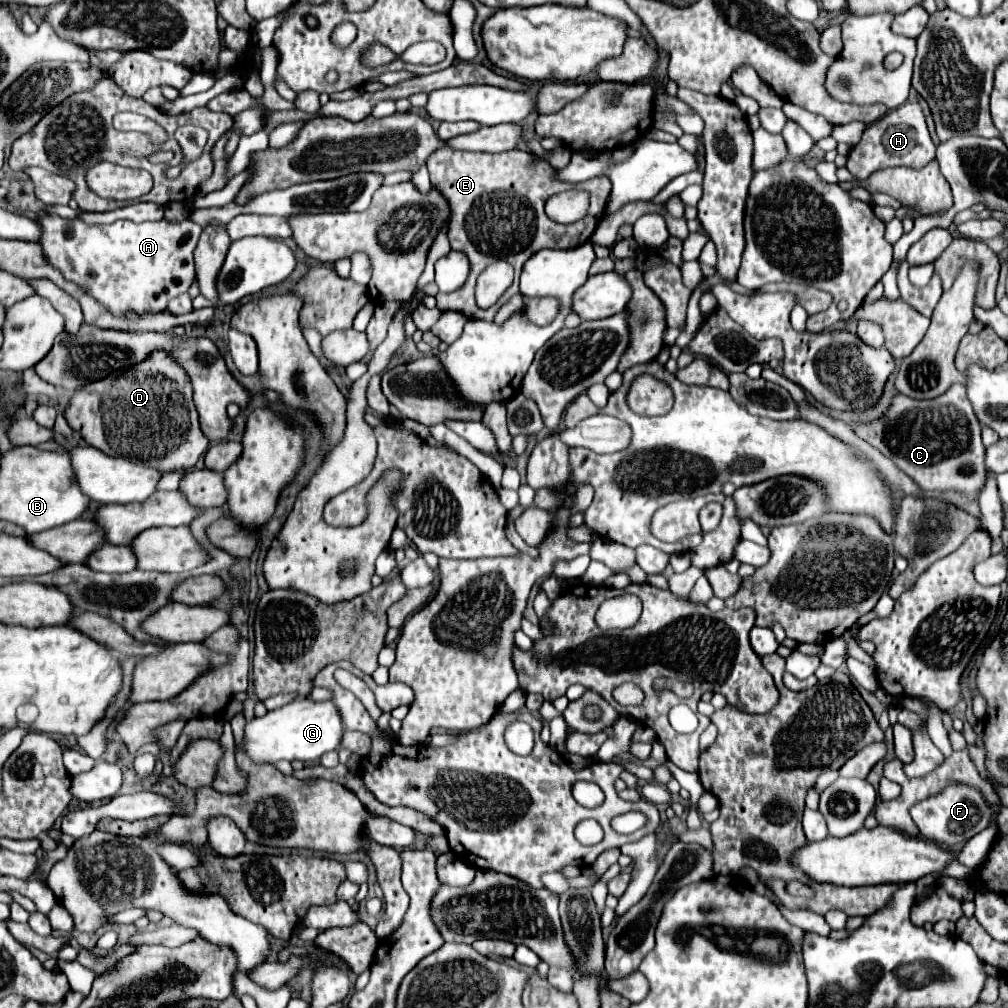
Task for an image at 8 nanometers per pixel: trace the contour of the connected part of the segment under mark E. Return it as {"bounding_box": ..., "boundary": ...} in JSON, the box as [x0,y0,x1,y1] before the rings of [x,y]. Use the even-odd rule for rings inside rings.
{"bounding_box":[426,147,611,321],"boundary":[[[450,147],[436,149],[426,161],[426,167],[430,171],[432,187],[448,201],[448,207],[452,209],[452,221],[448,239],[452,249],[464,251],[470,259],[472,271],[466,279],[466,283],[452,291],[452,293],[438,293],[436,295],[436,307],[440,311],[462,311],[470,319],[484,319],[492,321],[498,307],[518,293],[518,275],[522,271],[522,265],[528,261],[530,253],[536,253],[544,247],[578,247],[582,241],[588,241],[598,225],[598,221],[604,215],[606,201],[611,192],[611,182],[608,177],[592,177],[588,183],[590,187],[584,191],[590,191],[590,211],[584,219],[572,225],[558,225],[544,213],[544,203],[550,195],[574,189],[572,183],[562,183],[552,177],[552,169],[546,161],[534,163],[534,155],[524,149],[510,149],[502,153],[468,153],[468,151],[456,151]],[[504,259],[512,263],[514,267],[514,283],[508,287],[508,291],[488,309],[480,309],[474,303],[474,287],[476,277],[484,267],[490,263]]]}

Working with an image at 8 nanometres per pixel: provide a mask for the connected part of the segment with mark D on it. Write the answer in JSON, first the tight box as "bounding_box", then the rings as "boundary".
{"bounding_box":[66,351,208,473],"boundary":[[[152,351],[144,363],[126,373],[76,389],[66,407],[66,421],[88,445],[106,455],[114,451],[114,455],[152,465],[160,473],[192,469],[208,451],[208,439],[200,431],[192,401],[190,377],[168,351]]]}

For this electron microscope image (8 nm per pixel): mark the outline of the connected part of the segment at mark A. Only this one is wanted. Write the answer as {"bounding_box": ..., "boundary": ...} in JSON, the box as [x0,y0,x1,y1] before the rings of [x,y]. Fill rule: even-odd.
{"bounding_box":[38,213,202,319],"boundary":[[[40,213],[38,225],[42,231],[40,247],[46,261],[54,269],[58,269],[66,281],[80,287],[84,293],[94,297],[100,305],[106,305],[106,309],[114,317],[124,319],[128,317],[128,313],[136,313],[136,315],[162,313],[168,301],[172,297],[178,297],[180,293],[186,293],[196,279],[192,257],[202,227],[192,223],[190,219],[184,219],[180,223],[170,223],[162,219],[162,221],[146,221],[146,223],[116,221],[112,225],[86,225],[80,219],[62,219],[56,213]]]}

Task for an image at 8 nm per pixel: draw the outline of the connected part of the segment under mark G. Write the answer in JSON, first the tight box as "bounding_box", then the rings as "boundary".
{"bounding_box":[242,699,342,765],"boundary":[[[296,699],[280,709],[268,711],[264,717],[254,717],[246,721],[242,751],[256,765],[274,765],[282,759],[316,763],[326,751],[332,751],[340,745],[342,733],[342,719],[332,701],[314,703],[310,699]]]}

